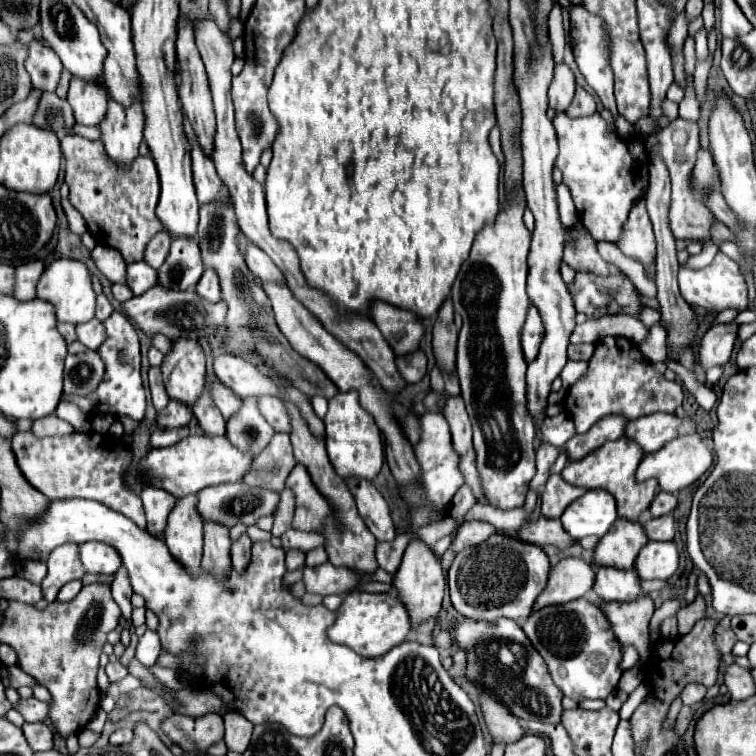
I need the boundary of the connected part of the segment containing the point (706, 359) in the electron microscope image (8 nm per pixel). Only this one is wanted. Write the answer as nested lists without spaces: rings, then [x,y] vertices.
[[[735,322],[713,326],[707,330],[707,334],[699,342],[699,356],[697,356],[703,372],[707,372],[713,366],[725,366],[729,362],[735,338],[737,338]]]

